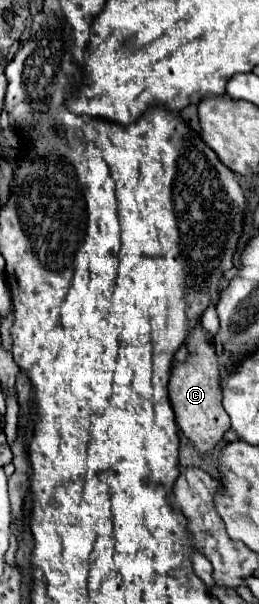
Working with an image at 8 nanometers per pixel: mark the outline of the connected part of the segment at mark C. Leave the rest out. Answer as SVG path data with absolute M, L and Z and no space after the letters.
M198 324L186 344L194 350L194 356L188 362L176 362L172 368L168 392L170 402L178 420L178 426L182 434L194 444L194 450L200 454L206 454L206 450L214 450L216 444L222 440L224 432L230 430L230 418L222 408L222 388L220 388L220 370L218 370L218 358L214 352L214 340L208 332L202 330Z

